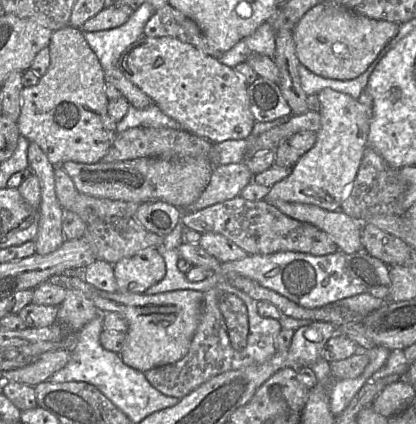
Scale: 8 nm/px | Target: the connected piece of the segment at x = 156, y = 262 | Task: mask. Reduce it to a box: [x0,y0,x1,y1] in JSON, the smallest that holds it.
[113,247,166,294]

